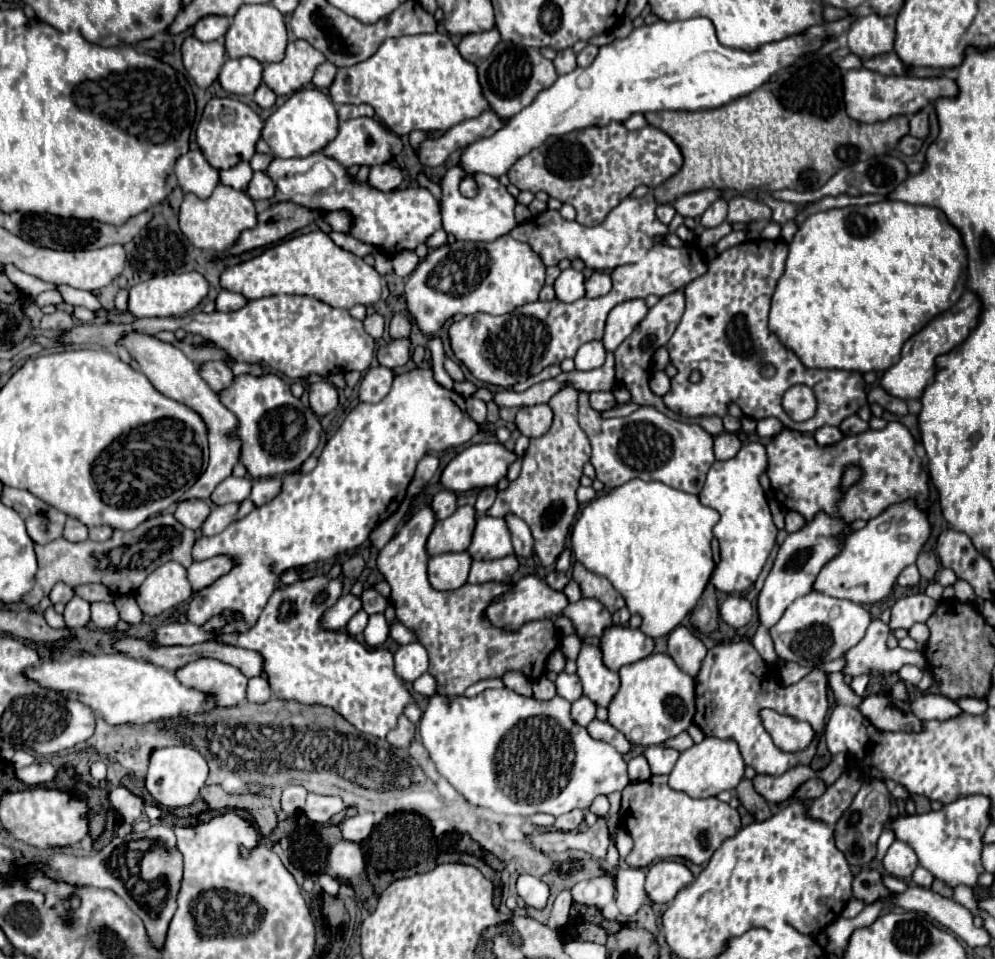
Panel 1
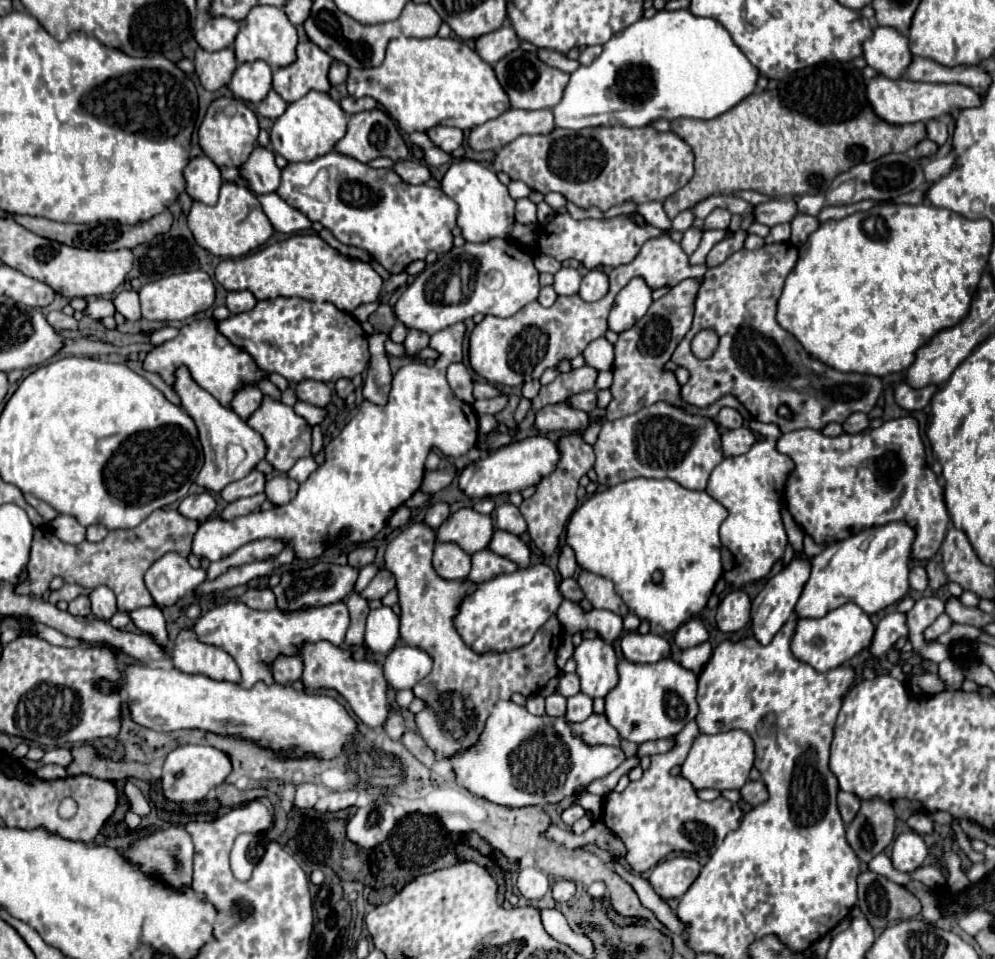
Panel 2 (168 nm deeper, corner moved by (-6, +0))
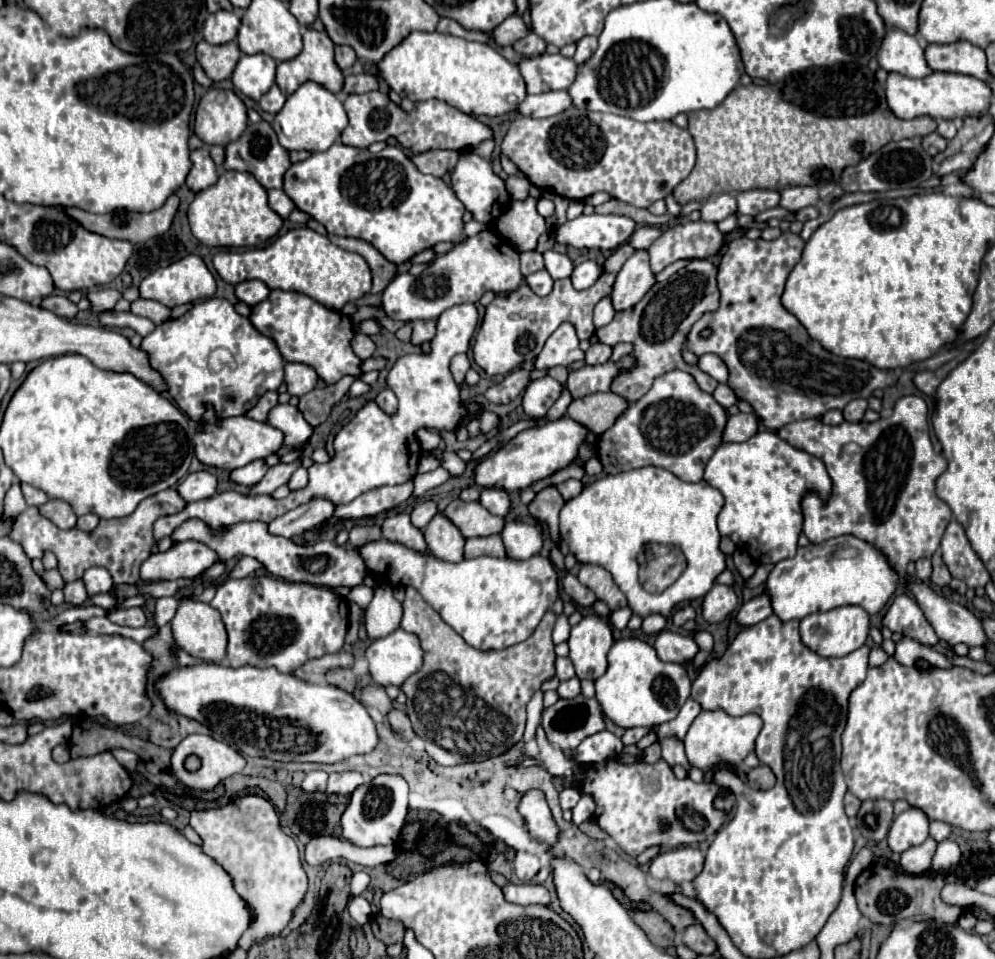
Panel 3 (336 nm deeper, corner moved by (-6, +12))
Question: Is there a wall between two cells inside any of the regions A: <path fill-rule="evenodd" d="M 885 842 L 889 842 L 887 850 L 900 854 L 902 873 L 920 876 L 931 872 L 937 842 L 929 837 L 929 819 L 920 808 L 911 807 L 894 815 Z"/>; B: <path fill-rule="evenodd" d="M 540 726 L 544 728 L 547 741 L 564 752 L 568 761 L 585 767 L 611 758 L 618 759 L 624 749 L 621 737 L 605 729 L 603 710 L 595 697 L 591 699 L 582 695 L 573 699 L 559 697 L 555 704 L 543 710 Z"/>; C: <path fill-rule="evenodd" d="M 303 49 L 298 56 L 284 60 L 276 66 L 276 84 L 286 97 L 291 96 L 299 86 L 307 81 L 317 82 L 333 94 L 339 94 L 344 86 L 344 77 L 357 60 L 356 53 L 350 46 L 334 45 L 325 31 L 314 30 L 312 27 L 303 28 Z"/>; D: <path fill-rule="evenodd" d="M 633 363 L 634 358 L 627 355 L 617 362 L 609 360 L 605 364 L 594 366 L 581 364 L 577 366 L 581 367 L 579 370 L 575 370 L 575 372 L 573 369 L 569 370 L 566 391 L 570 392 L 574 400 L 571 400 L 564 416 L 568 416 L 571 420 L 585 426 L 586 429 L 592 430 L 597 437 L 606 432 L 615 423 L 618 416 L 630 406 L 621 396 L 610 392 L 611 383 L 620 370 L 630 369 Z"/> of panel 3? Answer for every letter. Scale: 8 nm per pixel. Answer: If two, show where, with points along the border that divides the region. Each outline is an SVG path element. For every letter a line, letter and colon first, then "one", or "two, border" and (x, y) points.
A: two, border (928, 837), (918, 845), (908, 847), (900, 854)
B: two, border (605, 730), (597, 731), (585, 737), (565, 754)
C: two, border (334, 45), (333, 59), (336, 65), (345, 73)
D: two, border (609, 391), (595, 392), (574, 399)

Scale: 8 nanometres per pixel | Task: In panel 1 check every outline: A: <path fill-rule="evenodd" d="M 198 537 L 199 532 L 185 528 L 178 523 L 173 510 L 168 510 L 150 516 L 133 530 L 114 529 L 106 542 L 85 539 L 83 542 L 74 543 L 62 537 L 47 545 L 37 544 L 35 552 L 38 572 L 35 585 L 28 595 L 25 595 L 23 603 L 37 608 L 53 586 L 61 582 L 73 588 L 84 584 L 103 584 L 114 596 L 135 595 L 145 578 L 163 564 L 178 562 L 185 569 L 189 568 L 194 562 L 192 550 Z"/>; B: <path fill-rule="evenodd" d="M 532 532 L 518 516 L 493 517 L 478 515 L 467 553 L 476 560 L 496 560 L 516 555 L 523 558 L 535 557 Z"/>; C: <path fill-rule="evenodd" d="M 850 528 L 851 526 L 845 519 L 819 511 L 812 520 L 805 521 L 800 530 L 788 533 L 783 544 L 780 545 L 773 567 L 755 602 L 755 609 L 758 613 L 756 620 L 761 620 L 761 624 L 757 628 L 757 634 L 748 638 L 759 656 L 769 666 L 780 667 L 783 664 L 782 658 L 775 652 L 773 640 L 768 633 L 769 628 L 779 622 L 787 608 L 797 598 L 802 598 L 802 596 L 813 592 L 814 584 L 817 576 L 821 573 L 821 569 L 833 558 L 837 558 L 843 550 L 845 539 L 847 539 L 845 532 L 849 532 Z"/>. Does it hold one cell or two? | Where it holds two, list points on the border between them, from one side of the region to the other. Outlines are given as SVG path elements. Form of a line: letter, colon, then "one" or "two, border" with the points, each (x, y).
A: one
B: two, border (504, 517), (510, 533), (514, 554)
C: one

